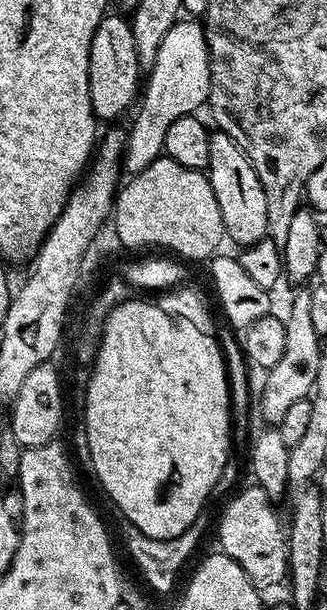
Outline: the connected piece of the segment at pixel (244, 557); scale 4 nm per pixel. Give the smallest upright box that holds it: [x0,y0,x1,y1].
[219,485,288,589]

